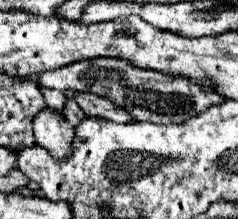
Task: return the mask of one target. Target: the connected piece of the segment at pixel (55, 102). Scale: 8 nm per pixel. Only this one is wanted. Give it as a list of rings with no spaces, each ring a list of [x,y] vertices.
[[[40,88],[42,92],[44,92],[44,98],[46,98],[46,104],[52,108],[52,110],[56,110],[56,112],[62,112],[64,110],[64,104],[66,104],[66,96],[62,94],[62,92],[52,92],[52,90],[44,90],[44,88]]]

